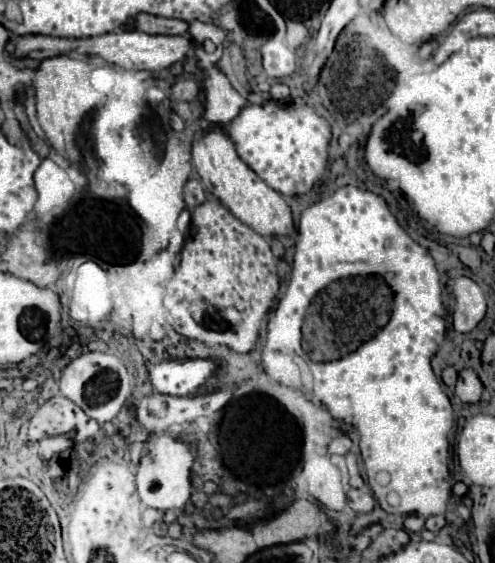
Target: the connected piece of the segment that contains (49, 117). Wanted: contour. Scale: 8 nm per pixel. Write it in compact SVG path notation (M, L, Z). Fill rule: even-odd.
M68 55L52 57L40 63L36 71L36 113L42 131L46 133L48 143L54 151L58 151L64 159L76 163L82 159L80 149L76 147L76 135L80 123L88 111L92 111L98 103L98 93L90 85L90 71L94 65L88 65L78 59L70 59ZM86 111L86 113L84 113Z

